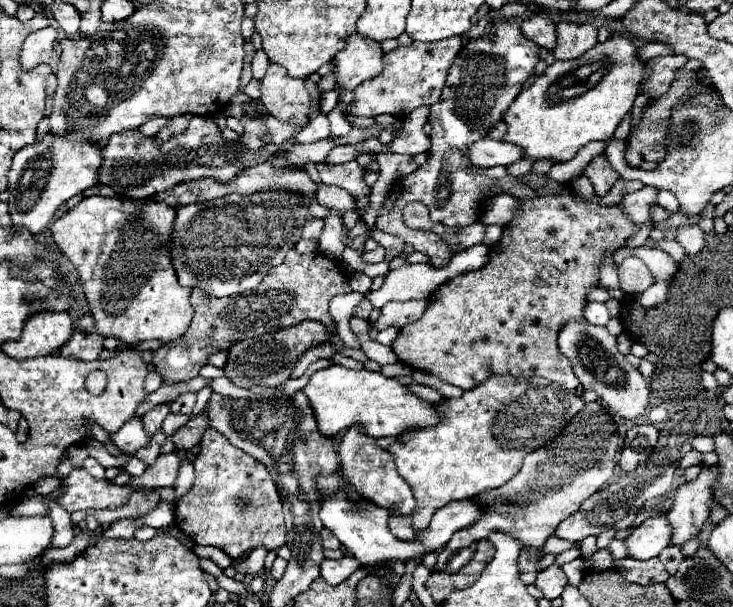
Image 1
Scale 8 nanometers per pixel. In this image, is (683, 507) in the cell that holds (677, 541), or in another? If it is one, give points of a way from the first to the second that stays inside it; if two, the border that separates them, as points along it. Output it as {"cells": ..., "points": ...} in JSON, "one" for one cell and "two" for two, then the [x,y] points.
{"cells":"one","points":[[678,539]]}

